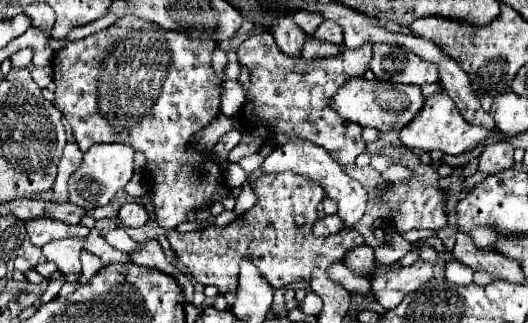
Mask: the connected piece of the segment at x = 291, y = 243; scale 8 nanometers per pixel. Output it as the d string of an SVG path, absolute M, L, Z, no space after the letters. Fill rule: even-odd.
M298 173L262 175L252 185L252 189L258 199L256 205L250 211L238 215L230 225L210 225L198 233L170 231L168 235L172 249L186 265L188 273L202 285L218 287L222 295L236 293L242 259L252 259L270 287L280 289L296 281L310 283L312 271L316 267L342 263L348 251L364 243L364 237L352 227L328 237L316 237L312 233L312 225L316 223L316 205L324 199L324 191L320 189L320 185L300 177ZM296 215L304 215L306 223L302 227L296 227Z

